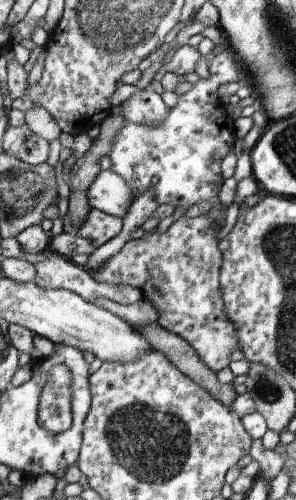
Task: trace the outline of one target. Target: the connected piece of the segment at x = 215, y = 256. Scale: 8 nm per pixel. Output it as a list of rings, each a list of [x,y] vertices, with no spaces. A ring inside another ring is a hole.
[[[182,215],[174,221],[164,233],[162,231],[146,231],[140,239],[132,239],[122,247],[119,253],[108,259],[100,269],[92,272],[96,282],[110,283],[110,285],[130,285],[139,288],[144,300],[150,301],[158,312],[157,323],[167,331],[182,337],[184,341],[194,347],[202,361],[213,369],[230,369],[234,365],[234,353],[242,350],[242,343],[238,341],[238,330],[234,323],[226,317],[224,301],[221,292],[222,251],[218,249],[218,230],[225,227],[224,221],[210,219],[208,215],[200,217],[186,217]]]

